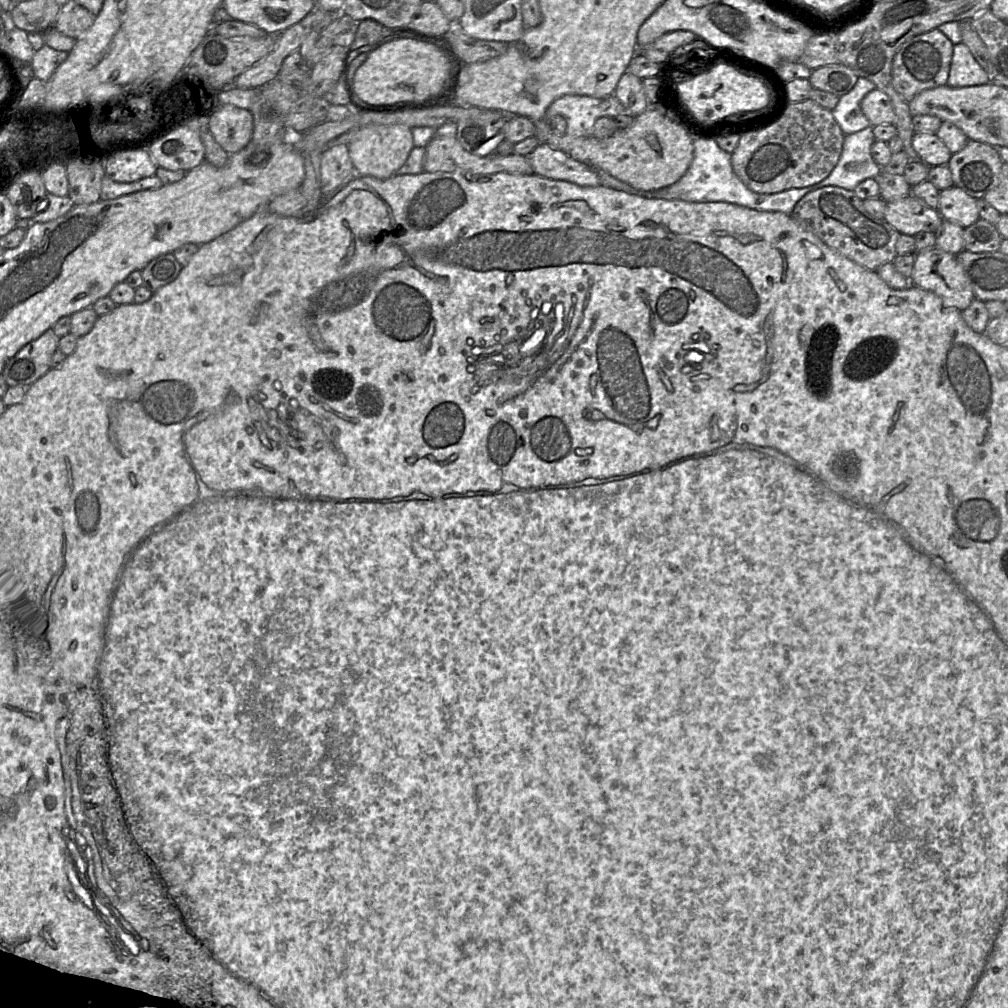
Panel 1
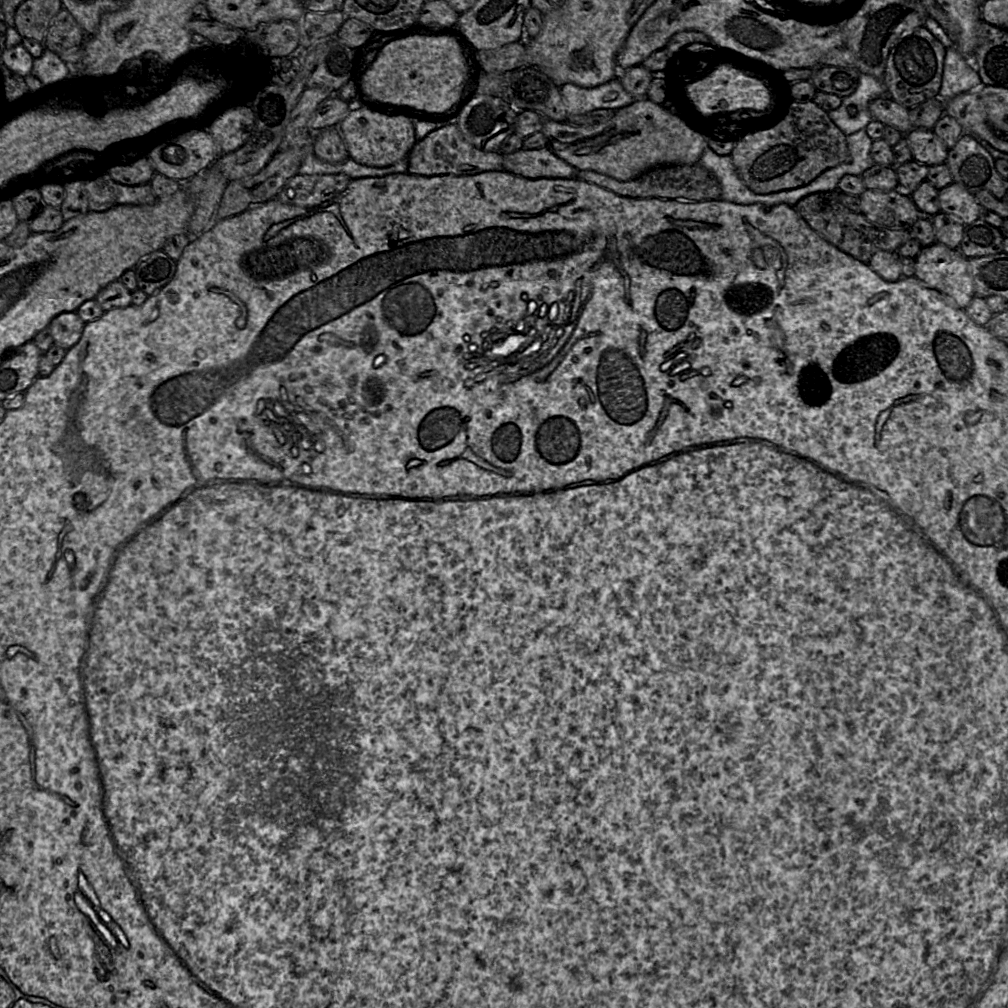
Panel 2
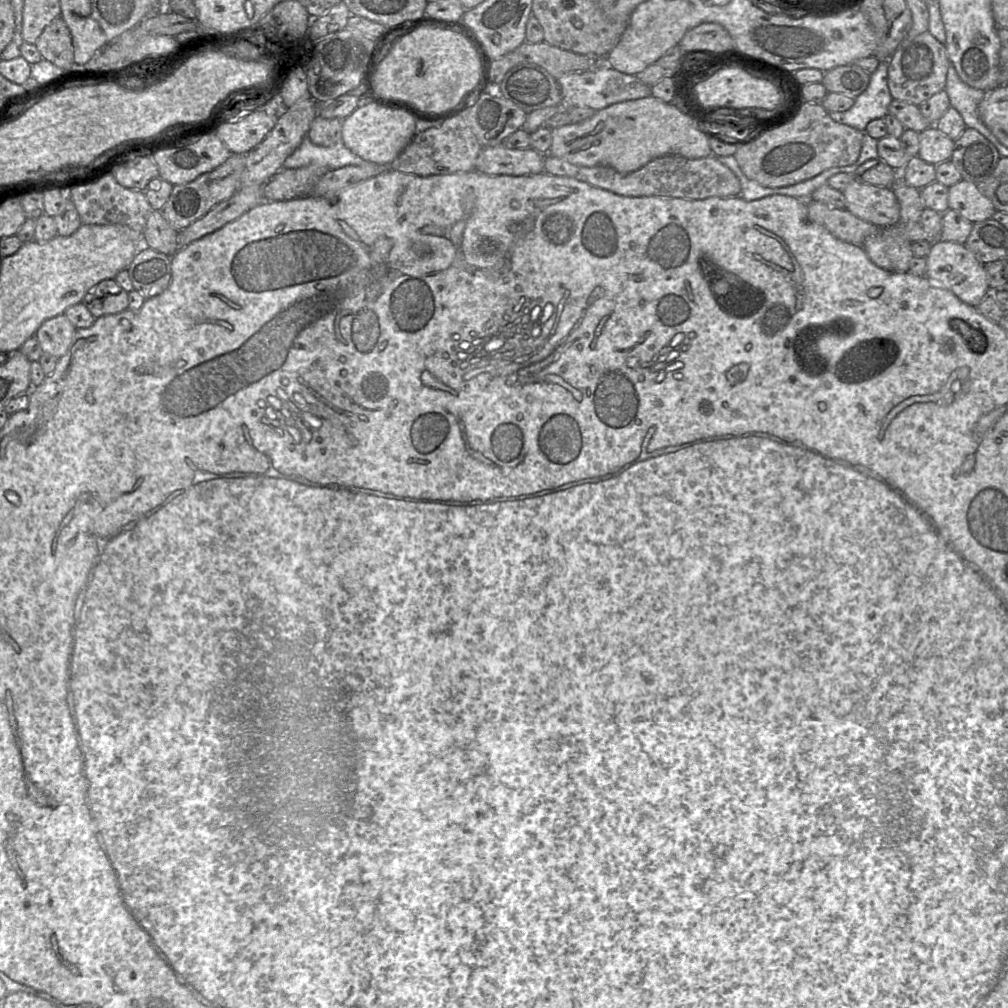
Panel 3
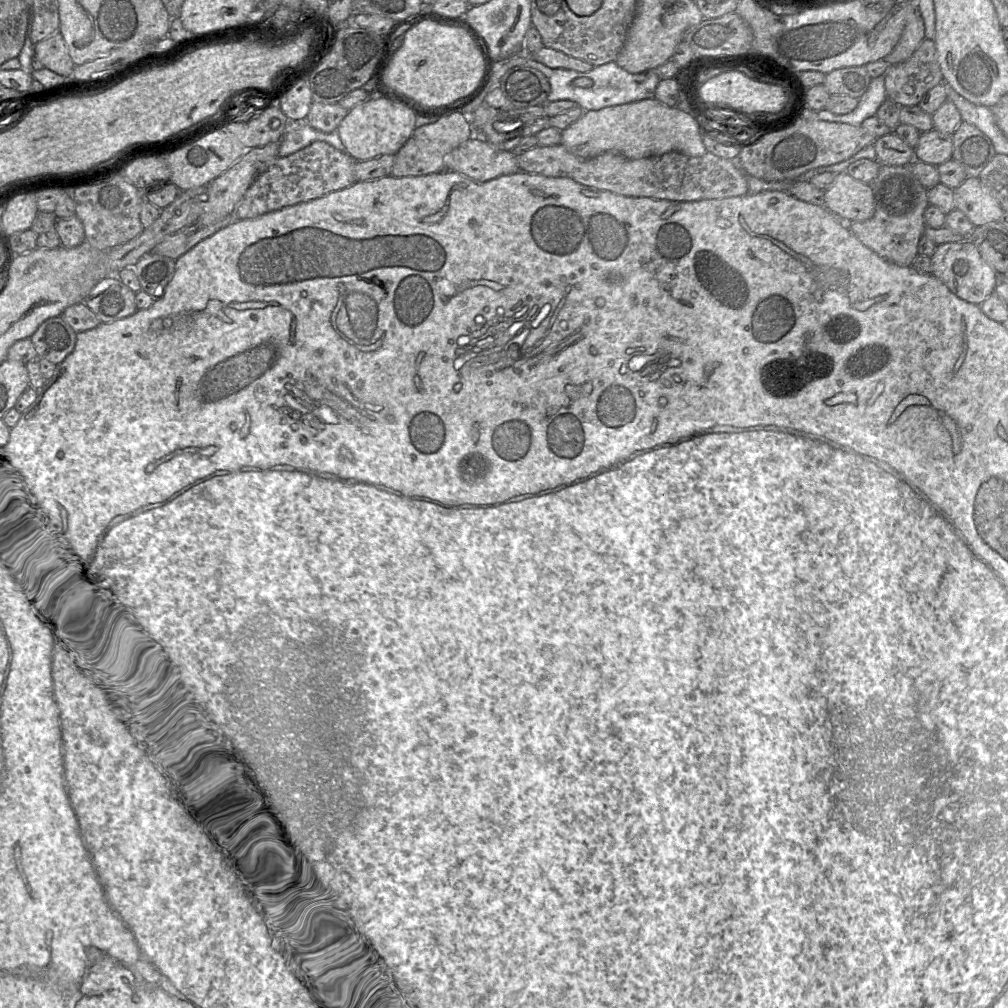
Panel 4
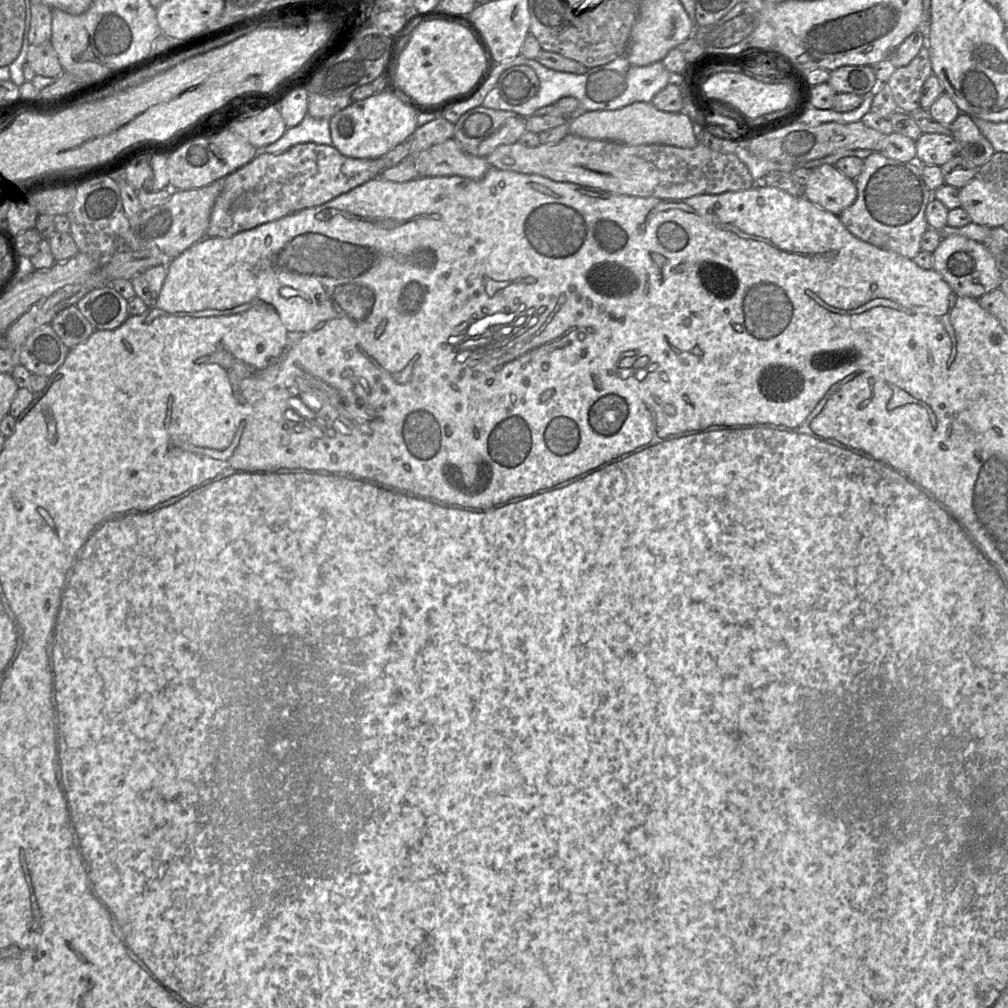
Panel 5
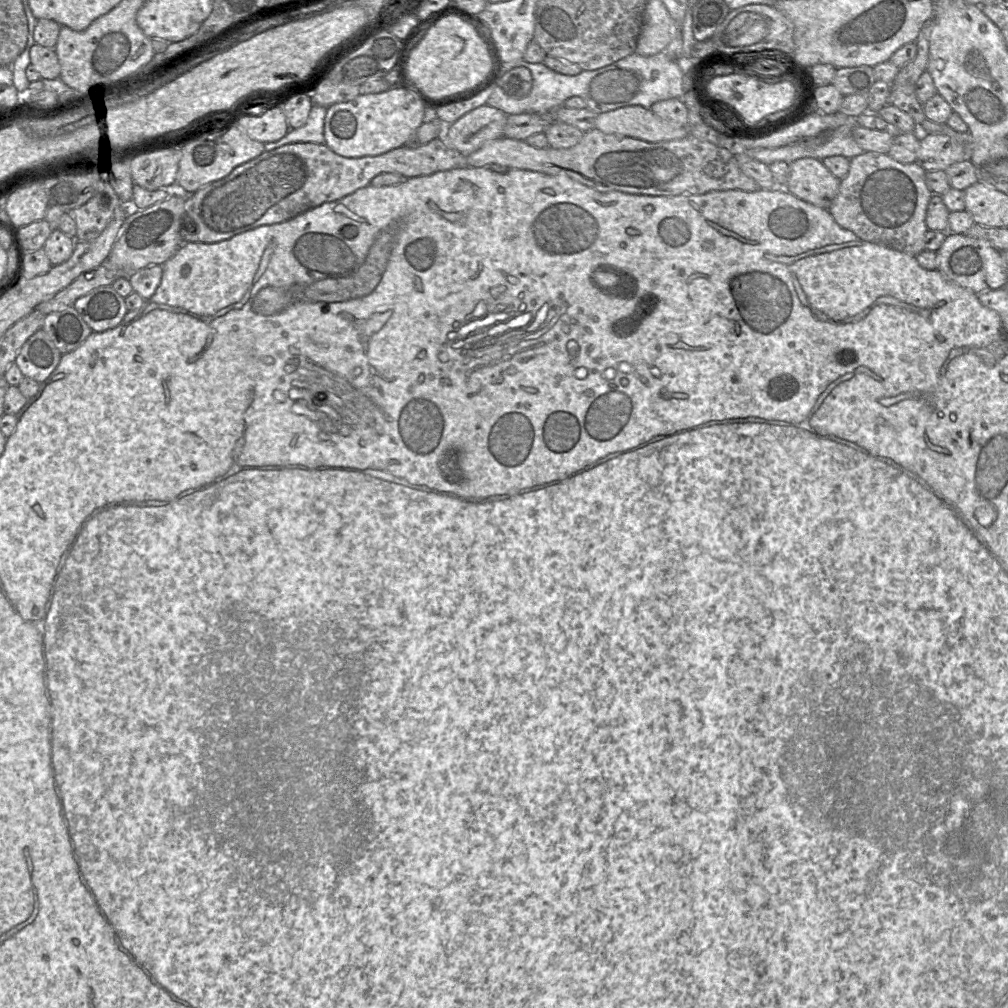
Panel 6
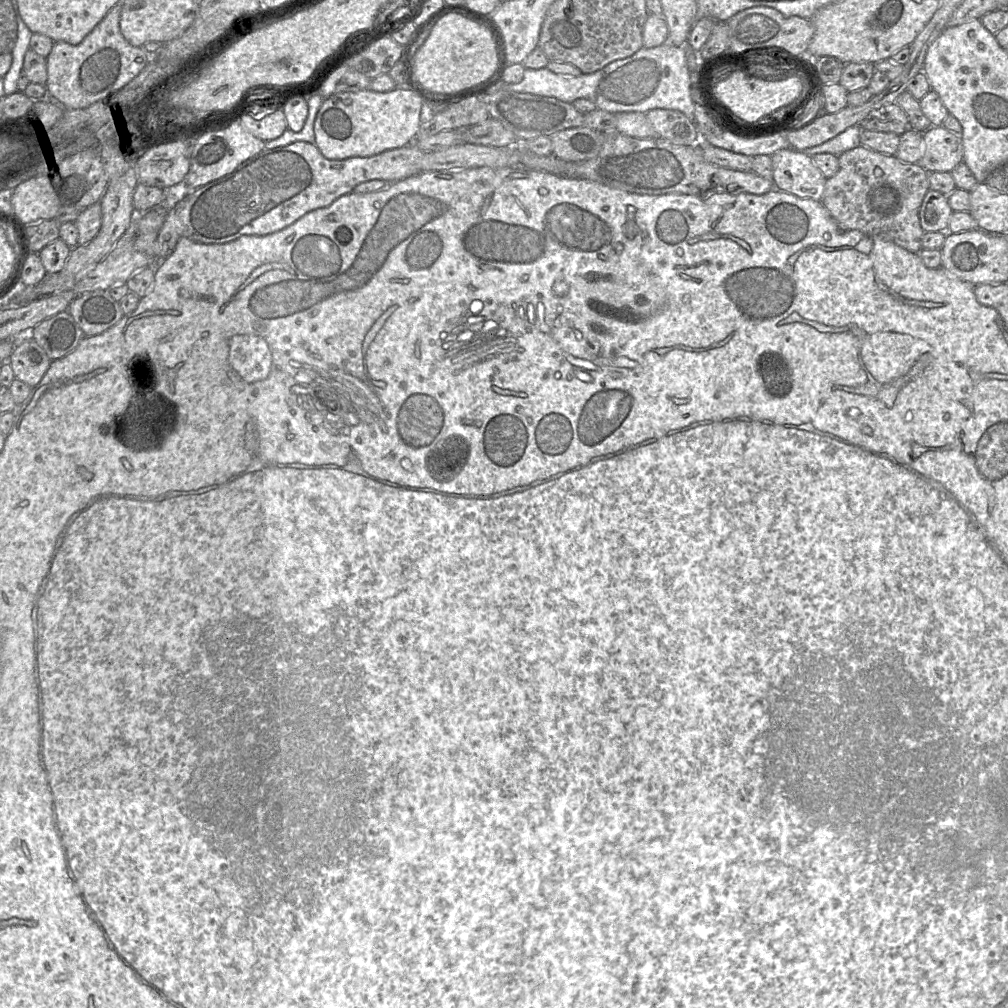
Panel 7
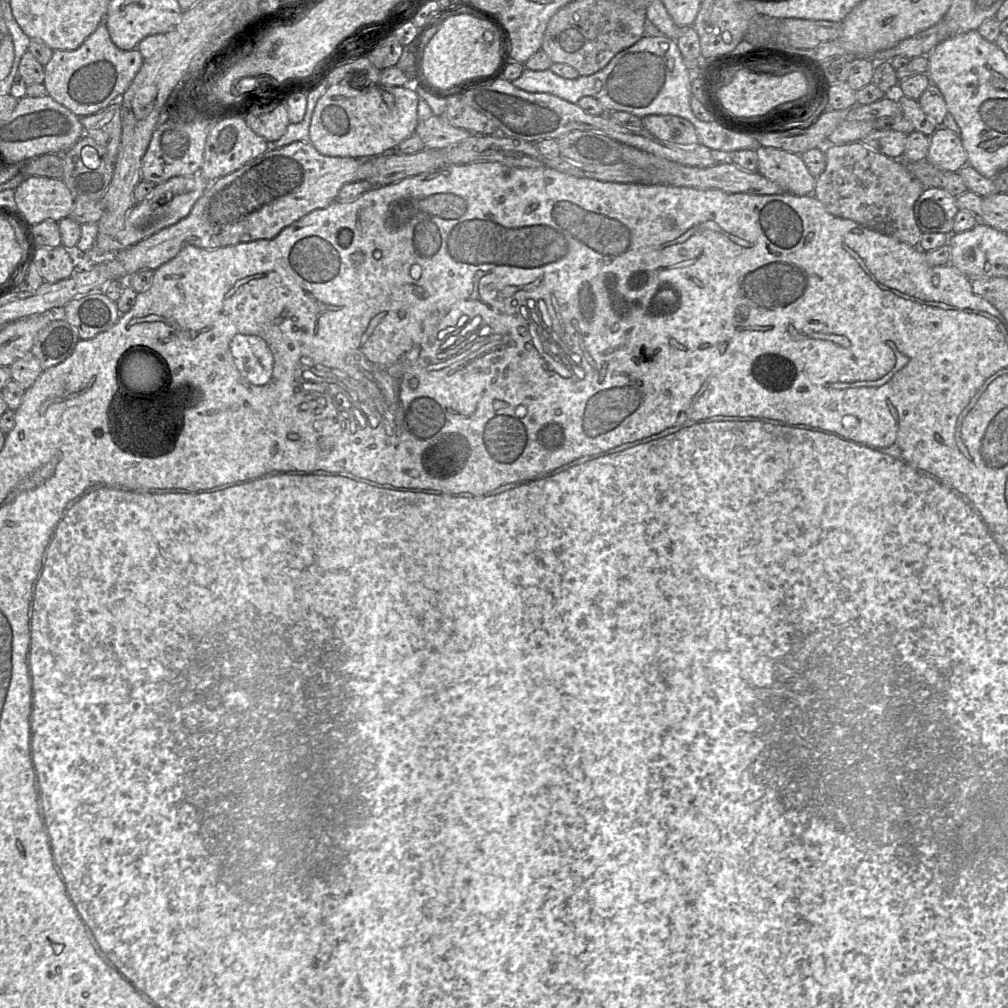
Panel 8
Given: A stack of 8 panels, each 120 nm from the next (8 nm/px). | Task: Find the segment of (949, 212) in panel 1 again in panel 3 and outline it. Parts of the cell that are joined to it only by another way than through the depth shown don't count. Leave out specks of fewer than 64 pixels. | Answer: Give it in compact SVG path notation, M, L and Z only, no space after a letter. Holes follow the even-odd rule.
M963 179L948 188L948 205L971 223L992 219L996 212L992 201L981 194L978 186Z

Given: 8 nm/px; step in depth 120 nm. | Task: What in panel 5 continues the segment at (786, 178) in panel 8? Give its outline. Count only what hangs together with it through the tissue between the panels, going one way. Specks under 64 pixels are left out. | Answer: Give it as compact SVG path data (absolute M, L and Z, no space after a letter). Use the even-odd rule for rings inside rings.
M823 164L811 169L803 196L818 207L840 214L857 198L855 181L848 178L834 165Z

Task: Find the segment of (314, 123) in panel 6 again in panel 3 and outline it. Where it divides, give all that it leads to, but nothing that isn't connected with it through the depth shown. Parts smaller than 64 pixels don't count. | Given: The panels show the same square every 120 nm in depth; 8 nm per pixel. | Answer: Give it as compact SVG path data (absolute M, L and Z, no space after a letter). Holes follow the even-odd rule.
M306 136L299 147L286 158L283 168L294 169L309 165L321 166L330 170L348 165L360 166L378 175L391 170L389 166L365 161L351 152L343 143L324 147L315 145Z

